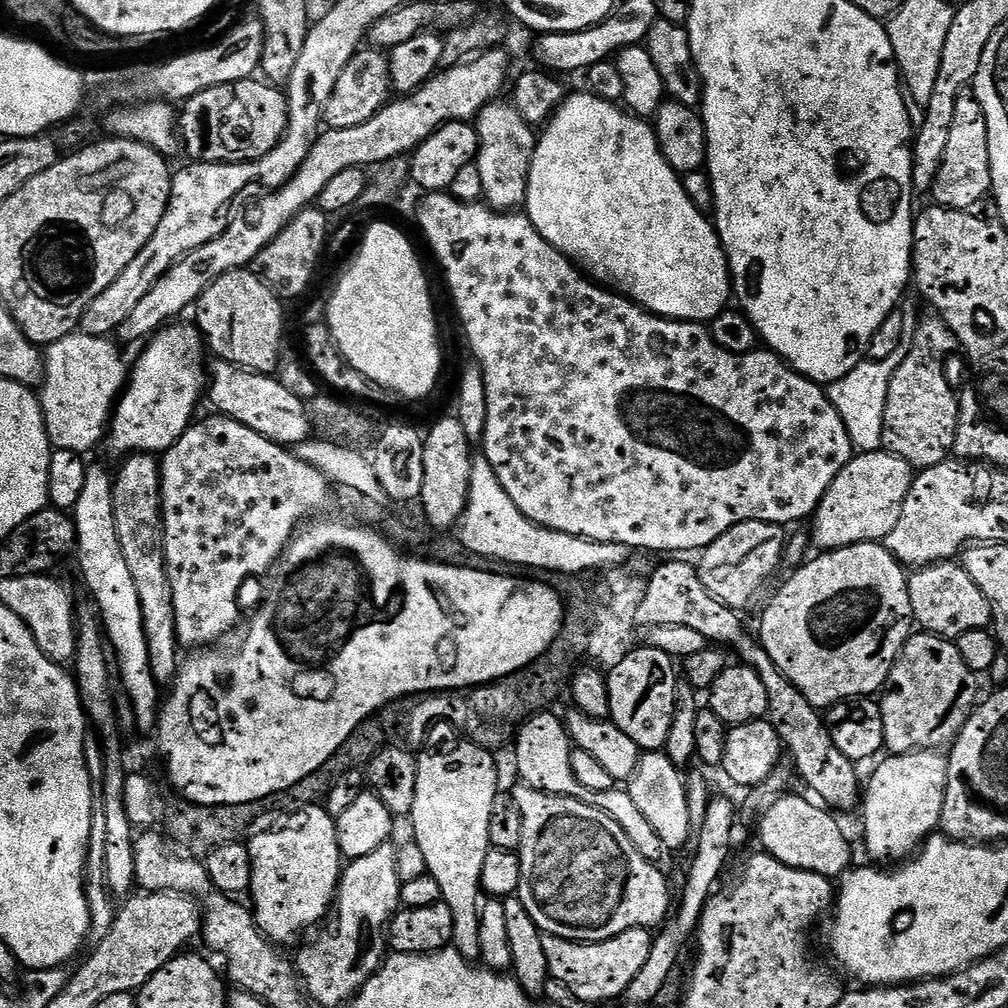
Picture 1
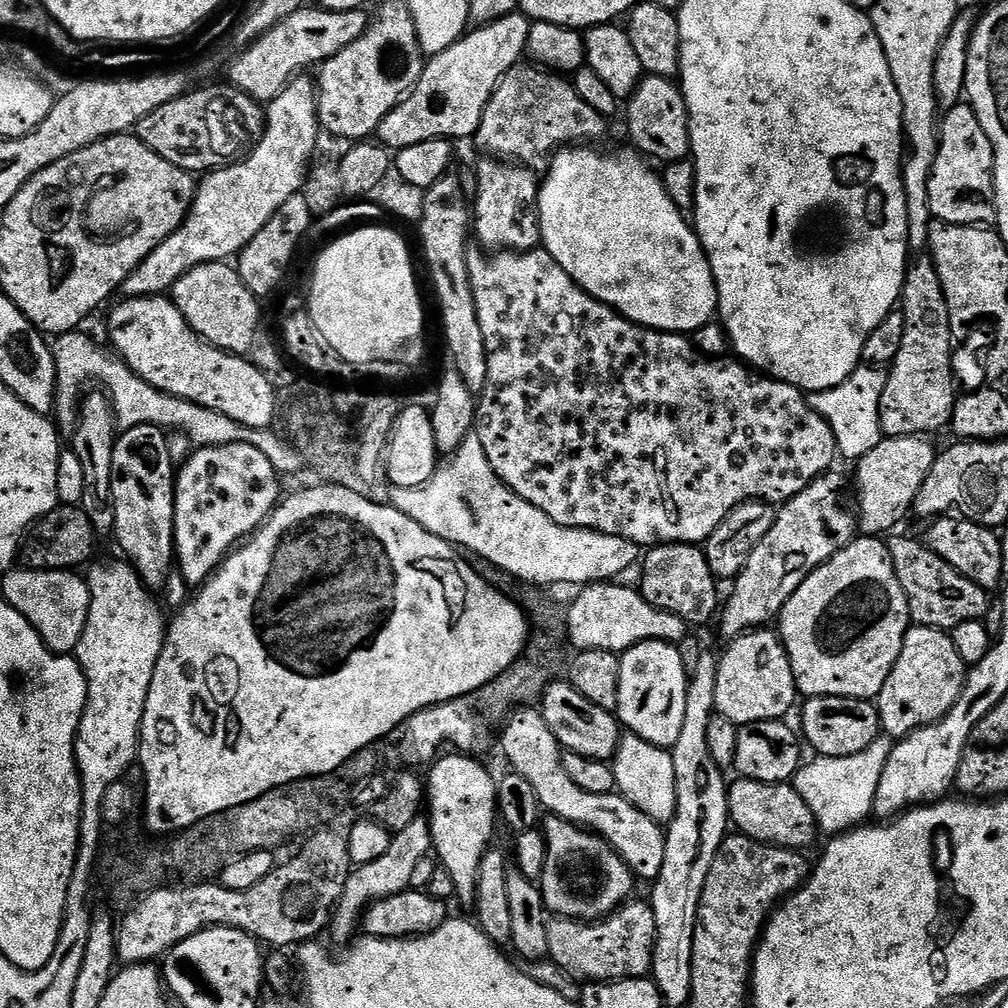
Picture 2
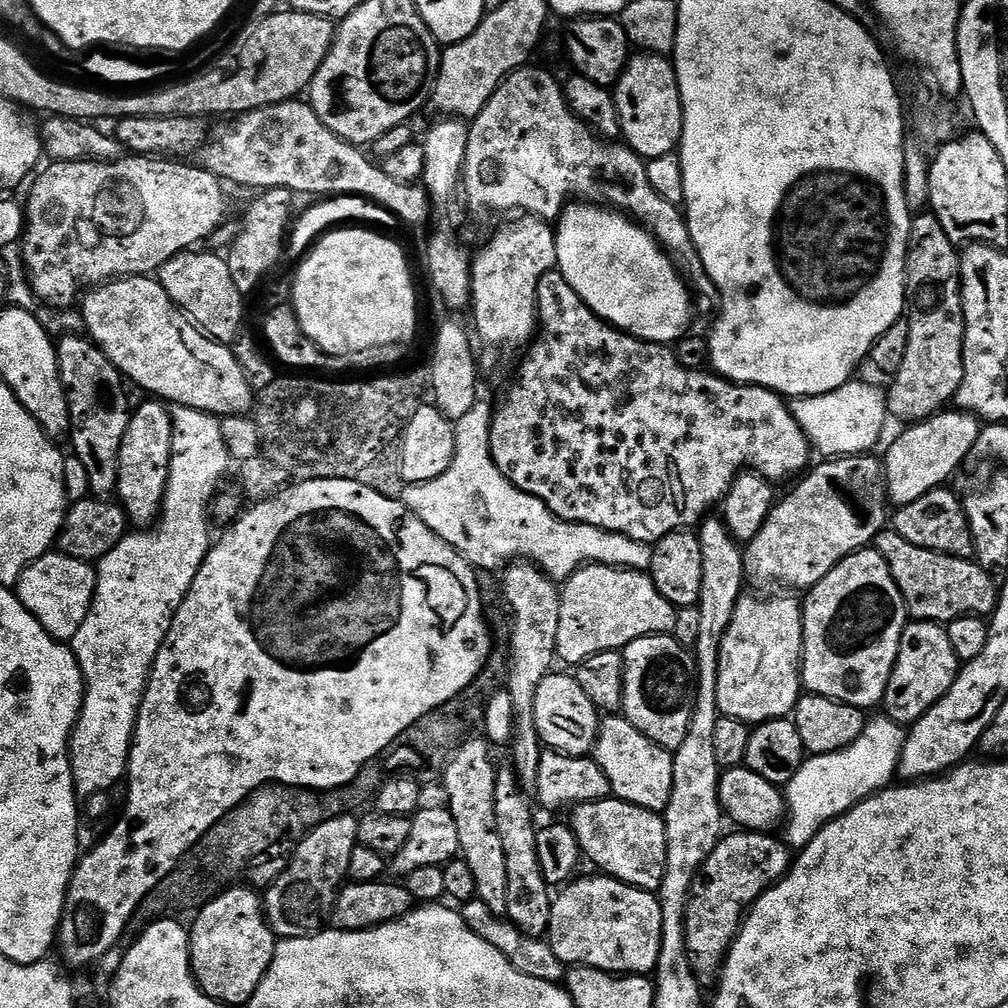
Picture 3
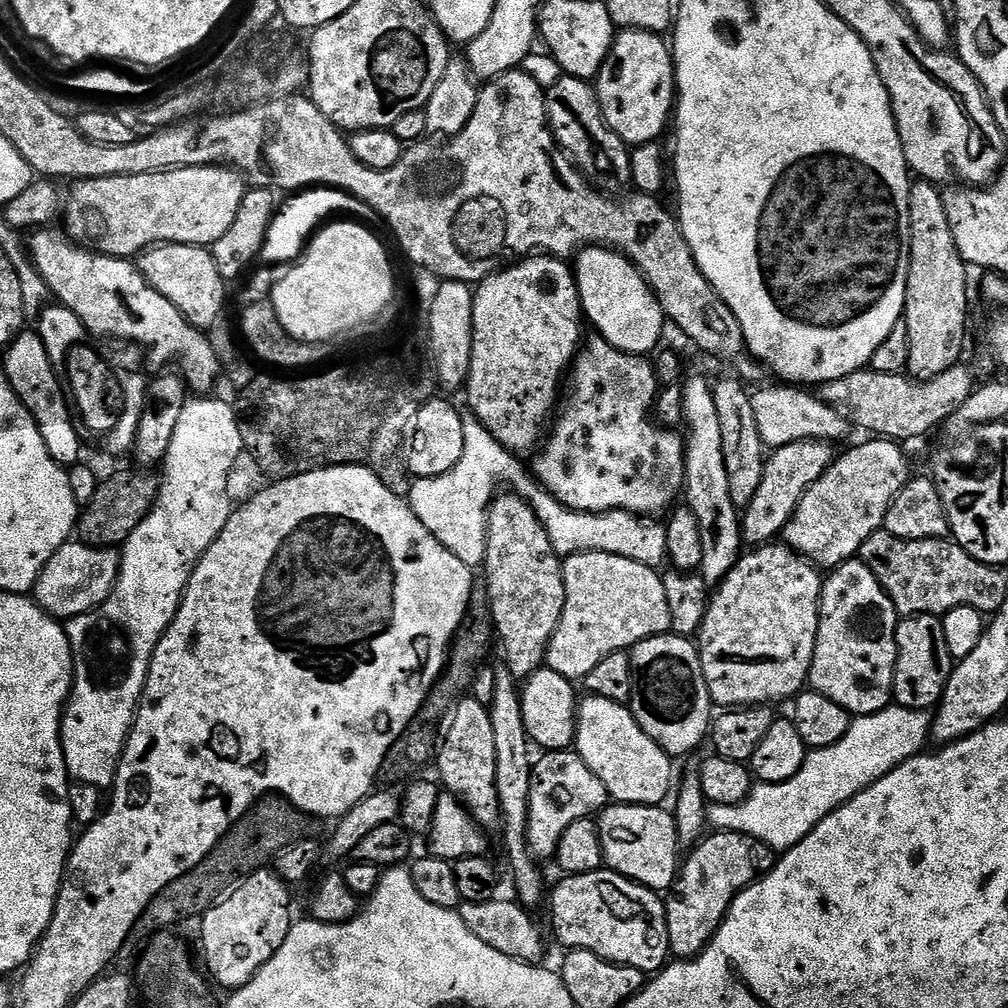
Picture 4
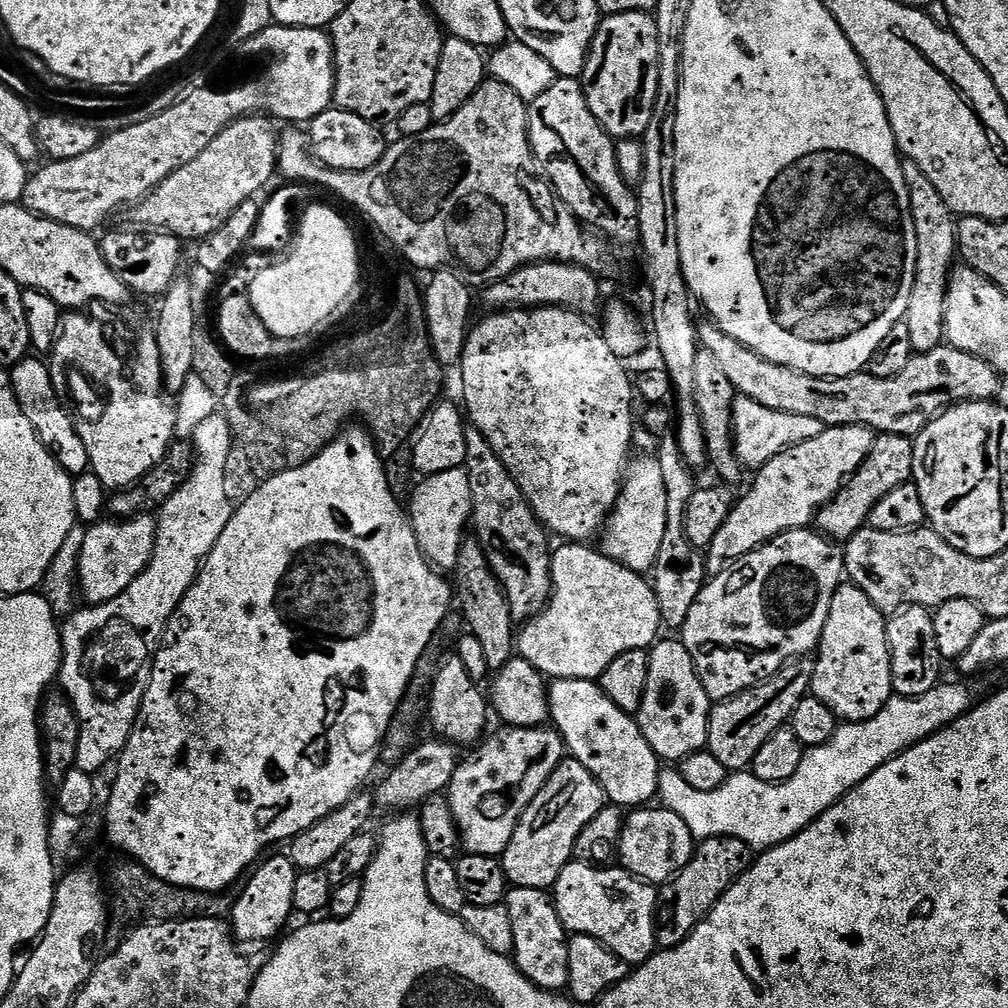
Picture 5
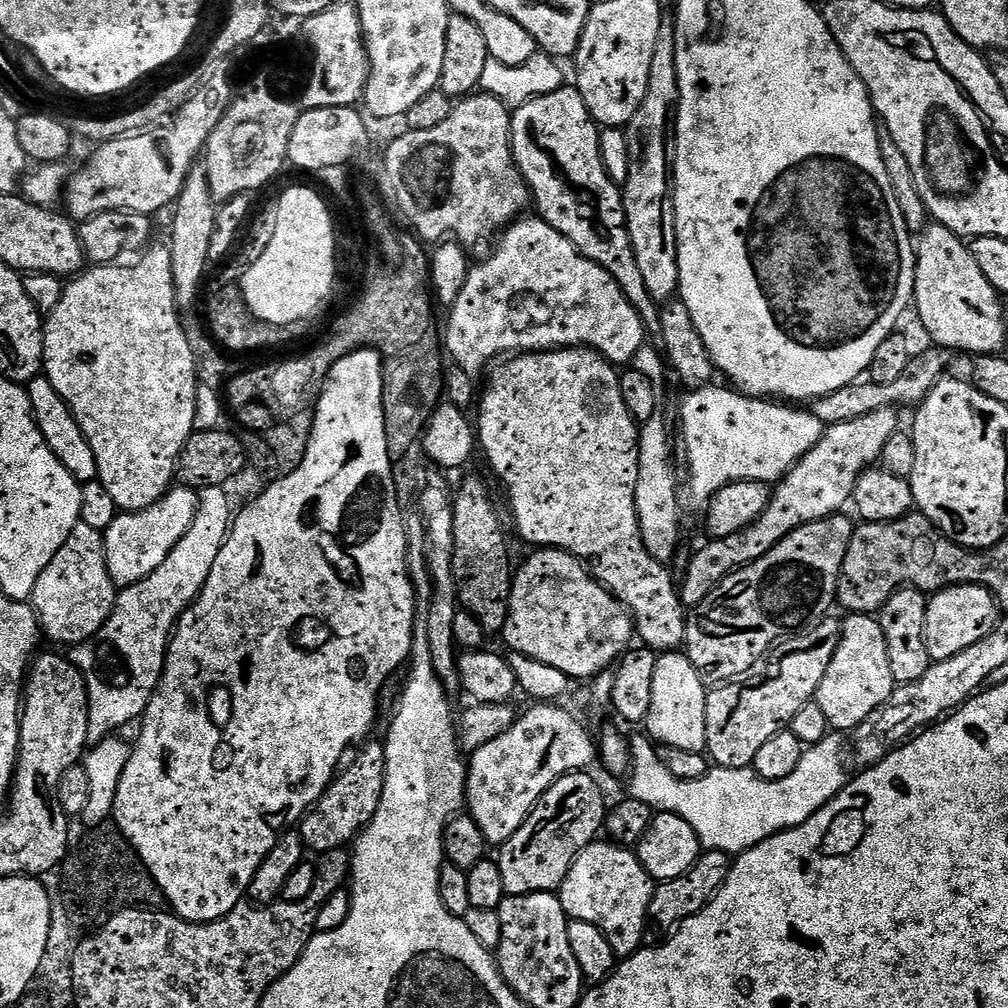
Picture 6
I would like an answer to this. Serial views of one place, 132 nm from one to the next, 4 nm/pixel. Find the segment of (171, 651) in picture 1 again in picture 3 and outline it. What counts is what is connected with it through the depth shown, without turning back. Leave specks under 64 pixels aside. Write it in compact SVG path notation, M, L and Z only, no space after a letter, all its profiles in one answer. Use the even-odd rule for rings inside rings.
M156 398L145 401L145 404L137 408L135 405L128 417L122 450L118 454L118 482L115 491L129 521L140 530L153 527L160 518L160 507L164 505L172 461L172 414L169 405Z

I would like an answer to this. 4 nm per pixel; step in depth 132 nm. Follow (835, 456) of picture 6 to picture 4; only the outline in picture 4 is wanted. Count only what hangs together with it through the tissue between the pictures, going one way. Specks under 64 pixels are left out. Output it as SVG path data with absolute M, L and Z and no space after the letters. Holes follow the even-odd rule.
M803 440L777 448L767 457L758 494L754 494L750 506L742 512L742 540L745 545L770 544L783 533L806 490L810 490L810 486L814 486L814 482L818 482L818 478L822 478L824 471L832 465L832 448L831 443L822 440Z

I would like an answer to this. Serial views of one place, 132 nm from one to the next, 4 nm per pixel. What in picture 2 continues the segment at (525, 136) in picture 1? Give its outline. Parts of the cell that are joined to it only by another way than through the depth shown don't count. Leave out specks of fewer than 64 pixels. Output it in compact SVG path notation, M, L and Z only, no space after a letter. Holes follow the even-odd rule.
M484 158L480 164L480 177L476 180L476 200L474 196L474 236L485 244L488 250L505 252L530 252L541 243L540 239L540 185L537 173L515 162L505 162L500 158Z

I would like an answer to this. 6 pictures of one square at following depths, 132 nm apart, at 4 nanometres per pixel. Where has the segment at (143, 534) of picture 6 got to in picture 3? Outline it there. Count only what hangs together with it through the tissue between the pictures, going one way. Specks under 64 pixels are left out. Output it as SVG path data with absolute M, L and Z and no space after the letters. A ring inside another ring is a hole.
M50 550L28 565L14 589L16 597L38 618L40 625L61 642L70 642L78 634L78 626L86 622L96 593L96 569L87 560L70 558L59 550Z

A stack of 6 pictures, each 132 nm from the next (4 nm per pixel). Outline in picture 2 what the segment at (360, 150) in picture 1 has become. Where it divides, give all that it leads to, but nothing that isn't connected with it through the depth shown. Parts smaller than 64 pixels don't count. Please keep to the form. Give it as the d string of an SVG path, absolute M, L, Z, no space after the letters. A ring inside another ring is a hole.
M513 14L493 24L476 26L460 37L454 46L450 46L442 54L431 57L424 65L422 78L412 90L412 94L397 106L386 118L382 118L378 129L379 143L389 150L399 150L406 146L418 146L418 142L431 140L447 140L456 136L475 137L478 126L482 122L482 114L494 94L500 79L511 68L521 63L527 46L530 21L523 14Z

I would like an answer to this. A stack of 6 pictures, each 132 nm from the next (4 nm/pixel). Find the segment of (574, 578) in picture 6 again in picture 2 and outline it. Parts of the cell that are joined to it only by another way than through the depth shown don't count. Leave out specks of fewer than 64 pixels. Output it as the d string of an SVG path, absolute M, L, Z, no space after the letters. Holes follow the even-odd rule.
M593 582L573 602L572 609L566 612L566 636L573 649L623 654L647 640L665 640L668 644L679 645L689 635L689 625L682 618L650 606L650 602L646 602L644 595L635 587L627 588L620 583L624 582Z

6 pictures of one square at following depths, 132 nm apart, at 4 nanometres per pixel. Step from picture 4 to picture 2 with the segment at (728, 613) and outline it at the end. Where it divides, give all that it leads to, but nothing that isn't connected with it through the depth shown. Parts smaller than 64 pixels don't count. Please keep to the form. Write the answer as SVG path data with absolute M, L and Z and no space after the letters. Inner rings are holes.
M749 630L727 645L718 666L718 690L714 690L716 712L738 726L784 720L798 701L790 658L779 635L772 630Z

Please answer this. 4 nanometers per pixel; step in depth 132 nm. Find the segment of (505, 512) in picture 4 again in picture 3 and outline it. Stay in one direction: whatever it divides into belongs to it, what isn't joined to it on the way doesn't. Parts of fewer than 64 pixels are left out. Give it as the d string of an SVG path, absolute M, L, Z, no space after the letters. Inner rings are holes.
M513 562L503 569L504 600L512 611L512 657L506 660L506 691L510 694L510 702L514 702L514 724L516 731L510 745L512 751L511 767L516 770L516 777L525 794L535 794L538 790L538 766L542 745L540 735L534 722L534 694L538 694L538 686L542 686L542 678L553 671L557 663L556 643L558 642L558 618L560 617L560 588L557 581L531 562Z

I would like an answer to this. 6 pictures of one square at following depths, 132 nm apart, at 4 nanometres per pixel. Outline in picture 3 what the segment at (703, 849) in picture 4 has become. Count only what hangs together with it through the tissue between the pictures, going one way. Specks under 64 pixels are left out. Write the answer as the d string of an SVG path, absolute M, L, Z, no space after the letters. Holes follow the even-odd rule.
M736 830L733 833L733 836L725 835L720 839L714 846L710 858L706 858L700 873L692 883L692 893L688 895L688 905L684 911L684 937L690 966L704 986L717 983L720 969L724 966L724 958L732 948L732 941L740 932L746 913L767 888L784 879L794 859L793 849L789 848L779 835L747 830Z

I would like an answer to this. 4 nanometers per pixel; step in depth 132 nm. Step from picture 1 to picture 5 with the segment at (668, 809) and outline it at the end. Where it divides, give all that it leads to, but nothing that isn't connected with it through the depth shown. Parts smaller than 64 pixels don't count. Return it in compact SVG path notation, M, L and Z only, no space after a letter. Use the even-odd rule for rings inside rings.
M552 680L548 689L548 711L551 723L560 737L564 740L564 747L570 753L571 759L582 762L590 774L600 781L604 787L605 797L613 805L624 810L635 810L641 806L648 806L657 799L660 791L660 774L662 761L655 750L646 742L639 723L633 717L627 716L610 698L606 698L595 680Z

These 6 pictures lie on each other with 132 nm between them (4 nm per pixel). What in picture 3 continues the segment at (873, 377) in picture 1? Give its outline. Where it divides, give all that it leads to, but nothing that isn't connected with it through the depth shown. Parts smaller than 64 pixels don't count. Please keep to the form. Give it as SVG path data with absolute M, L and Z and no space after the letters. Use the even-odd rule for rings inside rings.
M860 378L846 381L830 394L801 396L790 404L798 426L806 434L808 443L824 458L862 456L873 451L884 432L884 423L889 423L888 393L876 384L863 384Z

